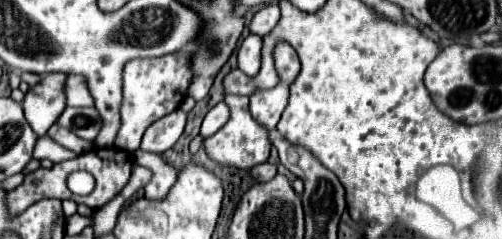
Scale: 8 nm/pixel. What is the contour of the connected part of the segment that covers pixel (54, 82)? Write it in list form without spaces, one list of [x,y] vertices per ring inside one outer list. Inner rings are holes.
[[[49,74],[45,76],[39,84],[29,88],[25,100],[23,100],[23,110],[25,118],[35,130],[35,134],[43,136],[47,130],[57,122],[61,112],[67,106],[63,82],[67,80],[67,74]]]

